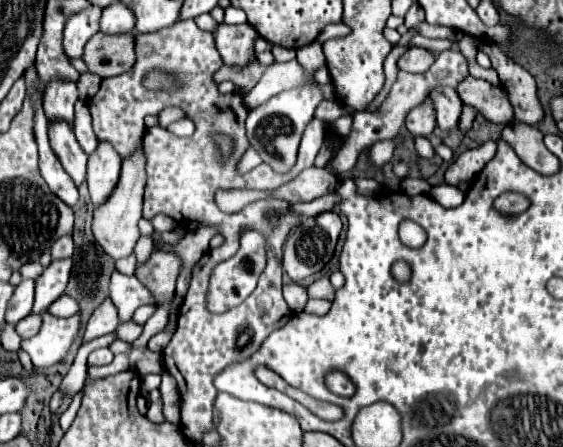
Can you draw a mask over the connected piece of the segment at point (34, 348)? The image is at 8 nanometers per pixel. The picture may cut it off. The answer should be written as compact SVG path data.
M44 312L40 332L30 340L24 340L22 350L28 352L36 368L50 368L54 364L60 364L66 358L74 338L78 336L80 326L80 314L74 314L70 318L58 318Z

